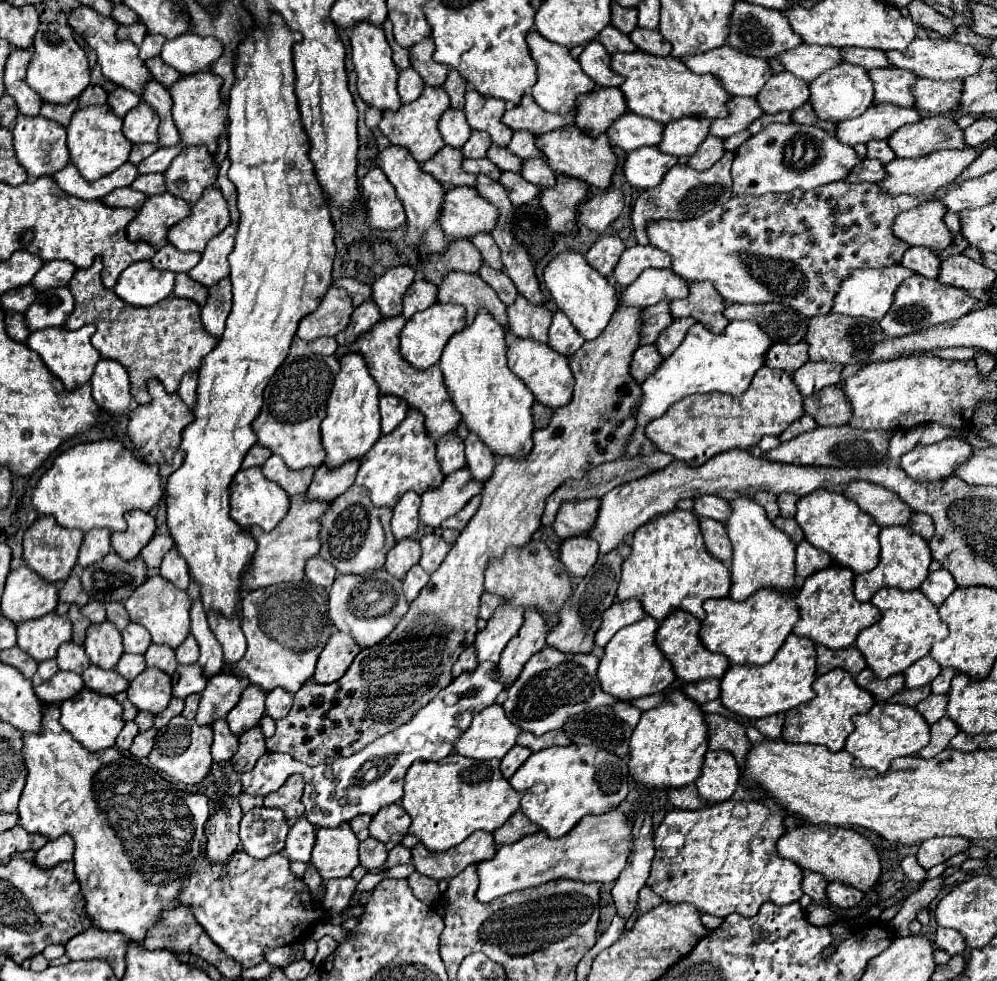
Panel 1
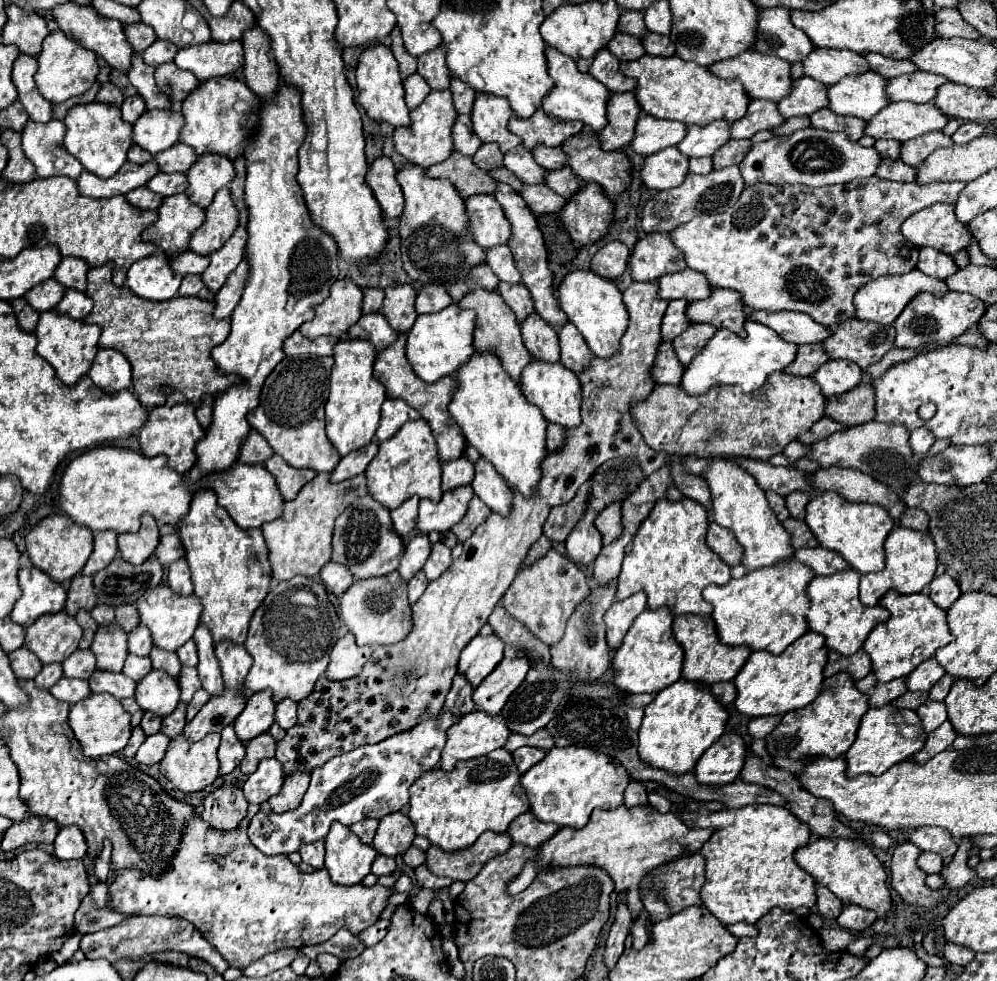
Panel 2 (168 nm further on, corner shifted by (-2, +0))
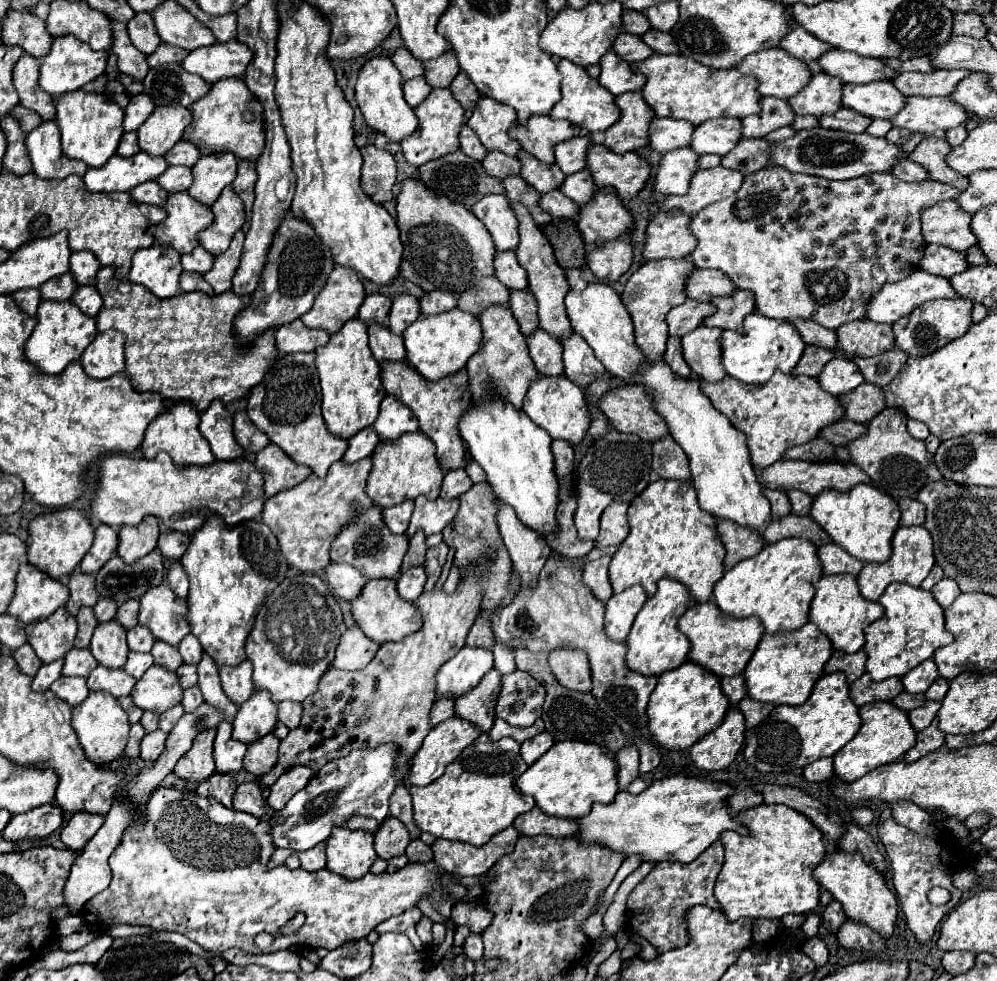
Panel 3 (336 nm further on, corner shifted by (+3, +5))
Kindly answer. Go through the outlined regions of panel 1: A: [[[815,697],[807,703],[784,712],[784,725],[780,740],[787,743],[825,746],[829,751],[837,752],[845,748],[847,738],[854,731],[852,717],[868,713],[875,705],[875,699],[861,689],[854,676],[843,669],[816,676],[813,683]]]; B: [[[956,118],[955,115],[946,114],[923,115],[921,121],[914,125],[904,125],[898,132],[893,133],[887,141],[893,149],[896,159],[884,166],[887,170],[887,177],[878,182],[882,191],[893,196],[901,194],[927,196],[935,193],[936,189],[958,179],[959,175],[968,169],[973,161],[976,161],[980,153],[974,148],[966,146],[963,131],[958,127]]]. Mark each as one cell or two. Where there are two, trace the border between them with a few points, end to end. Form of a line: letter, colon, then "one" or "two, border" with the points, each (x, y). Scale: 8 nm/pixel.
A: one
B: two, border (966, 147), (939, 149), (920, 156), (896, 158)

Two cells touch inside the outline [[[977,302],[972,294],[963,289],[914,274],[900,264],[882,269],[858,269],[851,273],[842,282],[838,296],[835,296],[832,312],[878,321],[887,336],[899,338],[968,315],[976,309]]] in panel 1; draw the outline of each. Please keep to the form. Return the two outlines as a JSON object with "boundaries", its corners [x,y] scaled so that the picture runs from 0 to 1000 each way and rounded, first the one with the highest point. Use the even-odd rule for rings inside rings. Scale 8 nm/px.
{"boundaries":[[[[904,269],[885,274],[861,274],[845,287],[841,302],[838,302],[837,305],[835,318],[851,323],[869,324],[884,328],[894,314],[898,299],[906,286],[916,280],[917,277],[914,274],[910,274]]],[[[917,279],[906,286],[902,296],[898,299],[894,314],[883,328],[883,333],[894,345],[908,344],[971,321],[979,315],[980,308],[975,300],[972,301],[966,295],[948,291],[941,284],[930,284],[930,282]]]]}

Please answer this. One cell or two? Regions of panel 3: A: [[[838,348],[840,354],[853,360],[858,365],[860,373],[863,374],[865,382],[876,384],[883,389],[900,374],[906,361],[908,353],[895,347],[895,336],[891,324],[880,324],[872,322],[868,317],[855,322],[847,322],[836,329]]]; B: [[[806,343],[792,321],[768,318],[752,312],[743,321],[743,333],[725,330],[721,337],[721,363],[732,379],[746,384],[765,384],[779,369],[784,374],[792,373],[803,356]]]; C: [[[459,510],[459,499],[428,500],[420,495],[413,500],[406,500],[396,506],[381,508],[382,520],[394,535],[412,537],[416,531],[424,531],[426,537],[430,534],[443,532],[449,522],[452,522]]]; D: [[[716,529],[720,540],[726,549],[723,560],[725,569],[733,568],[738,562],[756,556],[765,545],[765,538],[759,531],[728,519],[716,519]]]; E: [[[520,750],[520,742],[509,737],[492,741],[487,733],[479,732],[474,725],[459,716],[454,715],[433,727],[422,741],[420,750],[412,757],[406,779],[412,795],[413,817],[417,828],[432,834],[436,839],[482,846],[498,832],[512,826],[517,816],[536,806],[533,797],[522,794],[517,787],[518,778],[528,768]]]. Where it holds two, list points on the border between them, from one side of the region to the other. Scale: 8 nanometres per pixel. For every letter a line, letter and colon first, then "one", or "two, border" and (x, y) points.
A: two, border (895, 347), (868, 357), (844, 354)
B: one
C: two, border (415, 501), (406, 528), (407, 532)
D: one
E: two, border (482, 732), (437, 778), (425, 785), (409, 786)

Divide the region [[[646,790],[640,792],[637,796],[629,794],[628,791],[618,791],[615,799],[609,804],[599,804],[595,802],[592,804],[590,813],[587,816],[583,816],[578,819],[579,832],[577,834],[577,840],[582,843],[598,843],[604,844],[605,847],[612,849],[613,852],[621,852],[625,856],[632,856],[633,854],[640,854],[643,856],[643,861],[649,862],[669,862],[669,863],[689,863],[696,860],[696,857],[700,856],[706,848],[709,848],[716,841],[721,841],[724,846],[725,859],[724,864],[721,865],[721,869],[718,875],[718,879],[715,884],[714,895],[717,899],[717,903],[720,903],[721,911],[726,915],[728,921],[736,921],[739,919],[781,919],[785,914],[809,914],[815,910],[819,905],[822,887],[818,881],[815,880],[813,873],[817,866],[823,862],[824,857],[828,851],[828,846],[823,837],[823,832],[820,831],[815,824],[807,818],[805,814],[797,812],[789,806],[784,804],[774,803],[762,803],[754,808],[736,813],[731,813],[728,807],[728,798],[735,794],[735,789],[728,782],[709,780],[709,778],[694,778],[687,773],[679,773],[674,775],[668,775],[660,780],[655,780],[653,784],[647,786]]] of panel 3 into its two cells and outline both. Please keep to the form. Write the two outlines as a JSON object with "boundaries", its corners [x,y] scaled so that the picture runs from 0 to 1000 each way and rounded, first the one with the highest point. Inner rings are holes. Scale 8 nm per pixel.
{"boundaries":[[[[689,788],[670,790],[655,799],[639,811],[630,806],[620,806],[617,814],[611,820],[594,820],[592,829],[580,835],[581,848],[579,856],[584,859],[606,860],[615,869],[623,869],[627,873],[642,871],[645,878],[691,880],[698,877],[708,864],[721,857],[723,850],[736,847],[743,852],[751,851],[751,844],[744,841],[738,829],[733,829],[730,813],[737,809],[737,804],[730,797],[696,793]]],[[[764,819],[741,828],[739,833],[751,844],[751,851],[746,853],[736,847],[723,850],[727,876],[716,906],[730,939],[814,931],[824,908],[815,890],[830,867],[825,848],[807,830],[786,820]]]]}

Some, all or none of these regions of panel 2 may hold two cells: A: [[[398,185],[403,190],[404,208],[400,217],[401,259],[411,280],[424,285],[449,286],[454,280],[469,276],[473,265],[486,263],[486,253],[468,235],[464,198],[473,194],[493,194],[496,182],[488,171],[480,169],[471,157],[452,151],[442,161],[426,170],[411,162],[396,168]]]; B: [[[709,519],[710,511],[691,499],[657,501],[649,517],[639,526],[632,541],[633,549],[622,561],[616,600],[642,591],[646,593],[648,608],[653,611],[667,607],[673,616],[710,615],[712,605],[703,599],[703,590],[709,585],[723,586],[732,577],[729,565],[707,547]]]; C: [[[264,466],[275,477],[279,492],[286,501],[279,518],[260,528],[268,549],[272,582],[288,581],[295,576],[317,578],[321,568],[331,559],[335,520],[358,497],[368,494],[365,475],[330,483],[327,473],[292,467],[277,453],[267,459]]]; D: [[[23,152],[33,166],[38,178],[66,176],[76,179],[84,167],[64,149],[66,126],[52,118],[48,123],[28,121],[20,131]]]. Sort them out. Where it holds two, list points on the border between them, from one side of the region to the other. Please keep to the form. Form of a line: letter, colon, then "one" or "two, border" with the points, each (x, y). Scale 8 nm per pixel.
A: two, border (426, 170), (426, 173), (431, 177), (447, 179), (463, 198)
B: one
C: two, border (318, 474), (301, 489), (286, 502)
D: one

